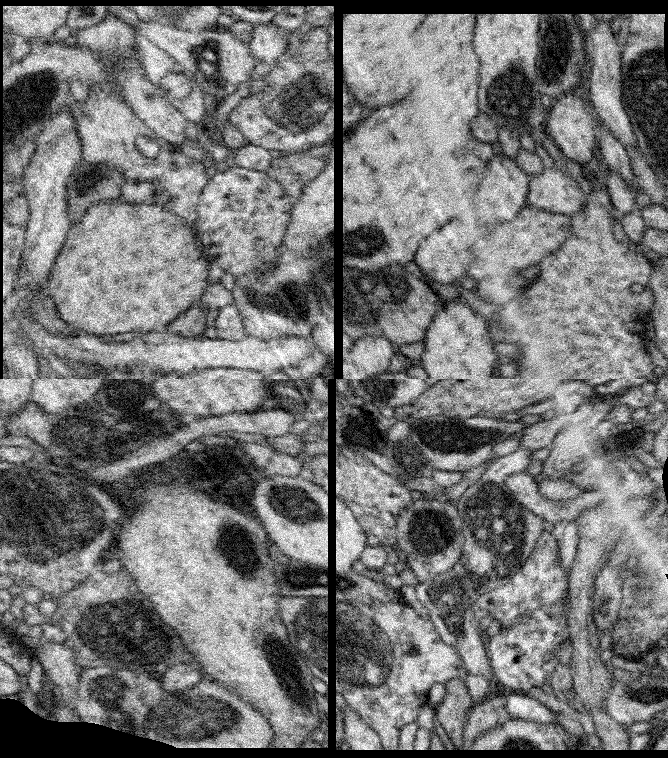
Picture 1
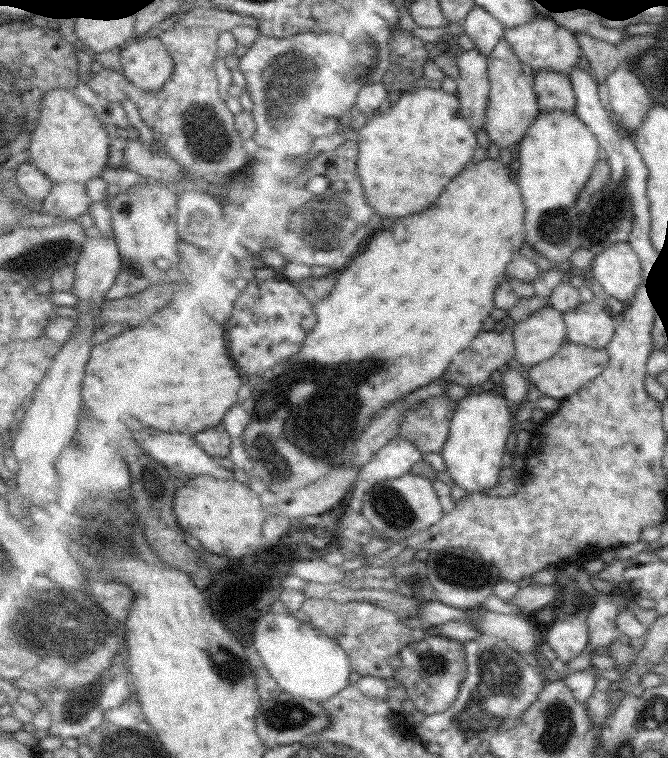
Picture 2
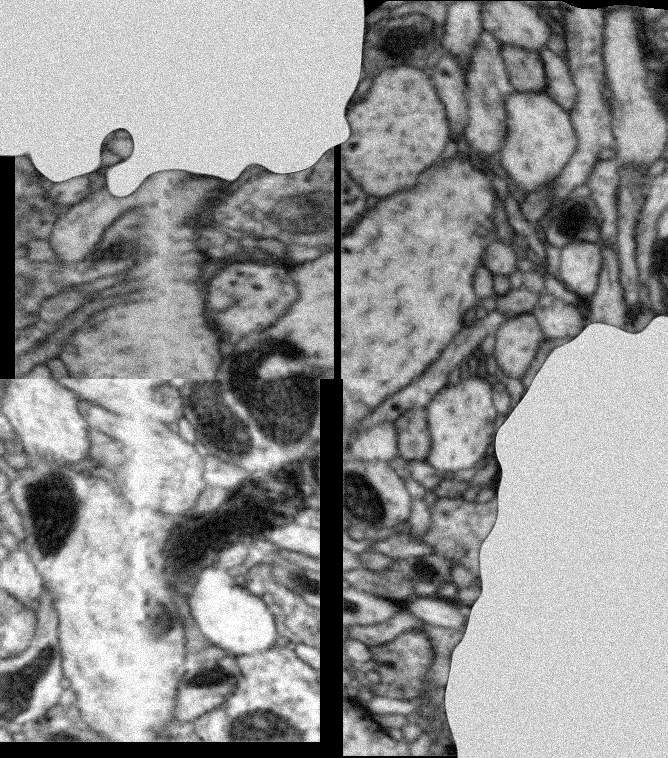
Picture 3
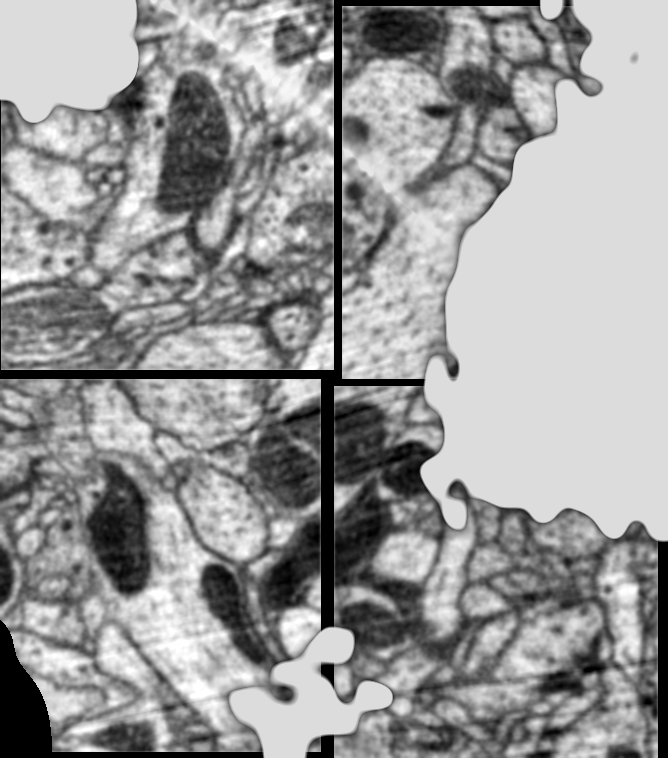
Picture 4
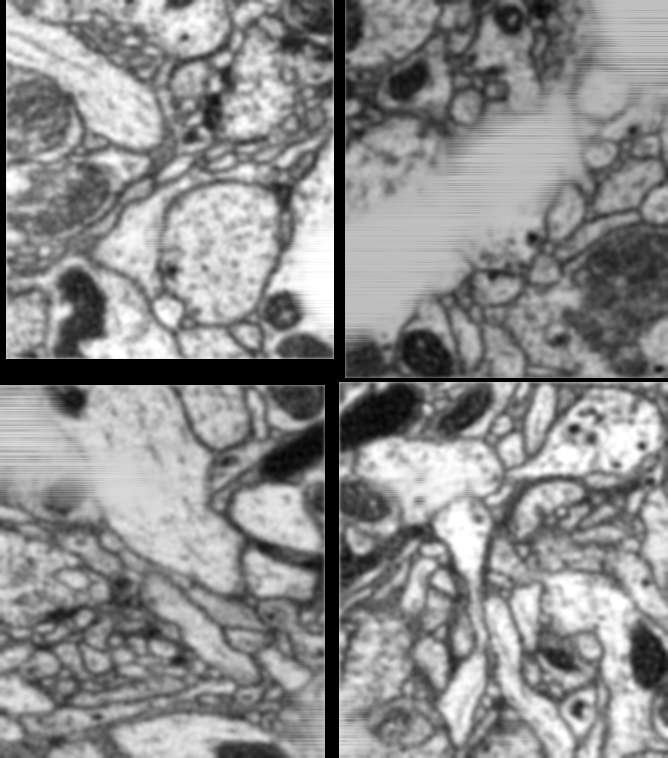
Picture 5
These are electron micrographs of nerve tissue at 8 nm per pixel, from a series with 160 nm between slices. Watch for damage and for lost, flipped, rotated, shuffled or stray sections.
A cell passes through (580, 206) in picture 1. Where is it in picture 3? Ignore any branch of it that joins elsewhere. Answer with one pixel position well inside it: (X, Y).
(557, 319)

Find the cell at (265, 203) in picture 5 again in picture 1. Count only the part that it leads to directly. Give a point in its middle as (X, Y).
(130, 272)

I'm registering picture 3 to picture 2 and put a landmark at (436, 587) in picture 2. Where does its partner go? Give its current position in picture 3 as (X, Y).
(402, 587)

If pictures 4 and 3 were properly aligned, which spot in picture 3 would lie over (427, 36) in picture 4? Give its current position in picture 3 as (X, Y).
(431, 43)

